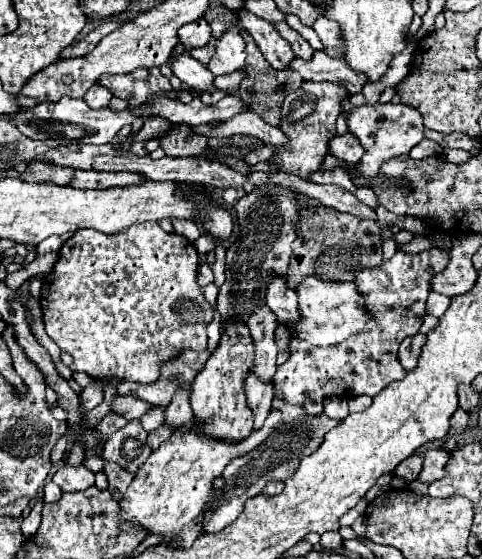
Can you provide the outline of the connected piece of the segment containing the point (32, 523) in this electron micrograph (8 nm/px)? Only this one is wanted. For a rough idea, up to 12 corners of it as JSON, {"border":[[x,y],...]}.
{"border":[[43,501],[35,503],[23,519],[23,535],[29,539],[37,533]]}

